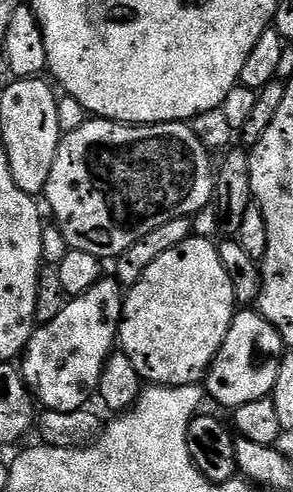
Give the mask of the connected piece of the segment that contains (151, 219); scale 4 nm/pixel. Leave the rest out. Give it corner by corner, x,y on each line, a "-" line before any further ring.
88,119
84,125
77,128
72,133
62,134
57,151
57,159
53,159
53,171
49,171
49,183
45,190
47,205
51,208
51,213
55,216
54,224
63,232
64,238
70,248
77,251
89,251
89,255
97,255
100,259
114,259
125,251
125,247
133,247
141,235
149,235
149,231
154,231
164,223
169,223
169,219
181,219
191,217
199,213
203,208
212,204
215,196
216,170
211,167
211,157
207,154
207,149
203,146
203,141
191,130
190,124
181,121
166,121
160,125
126,125
120,121
104,121
102,119

